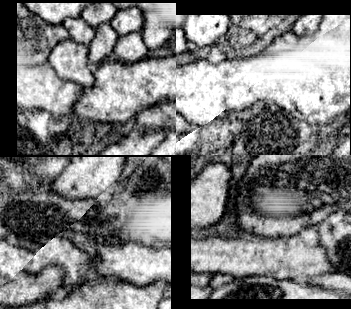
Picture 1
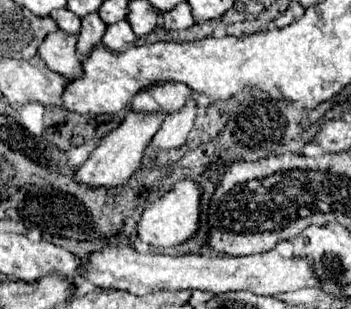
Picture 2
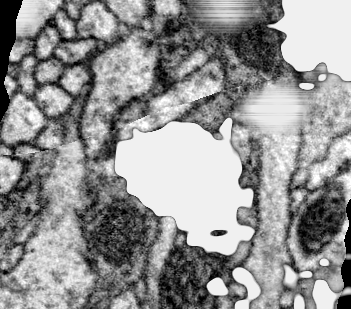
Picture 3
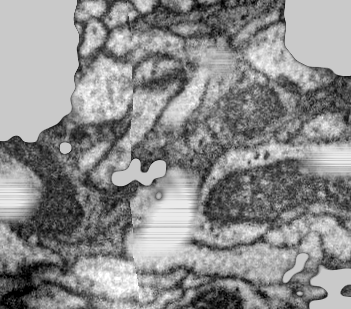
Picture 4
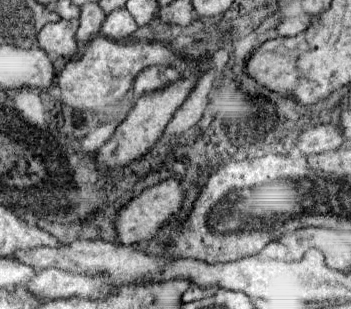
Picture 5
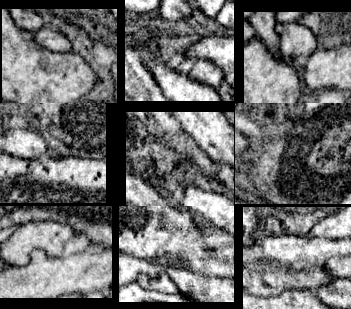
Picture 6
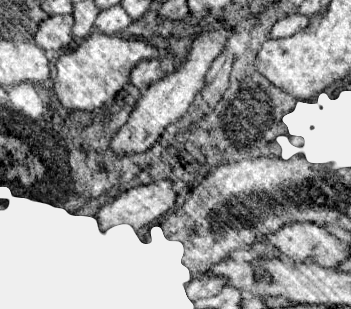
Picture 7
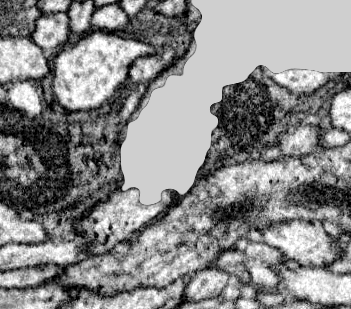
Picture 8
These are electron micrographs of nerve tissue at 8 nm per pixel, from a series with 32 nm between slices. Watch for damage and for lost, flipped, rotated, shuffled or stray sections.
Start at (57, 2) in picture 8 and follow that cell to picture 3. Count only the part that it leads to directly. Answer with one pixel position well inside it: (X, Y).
(66, 26)

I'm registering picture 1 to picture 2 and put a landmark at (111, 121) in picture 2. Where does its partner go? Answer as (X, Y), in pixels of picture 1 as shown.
(118, 129)

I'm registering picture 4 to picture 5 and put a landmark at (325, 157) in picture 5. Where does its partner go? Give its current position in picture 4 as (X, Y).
(324, 143)

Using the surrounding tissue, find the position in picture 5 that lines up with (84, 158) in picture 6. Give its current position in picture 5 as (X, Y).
(254, 157)

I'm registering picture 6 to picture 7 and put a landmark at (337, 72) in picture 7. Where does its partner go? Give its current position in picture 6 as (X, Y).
(10, 90)

